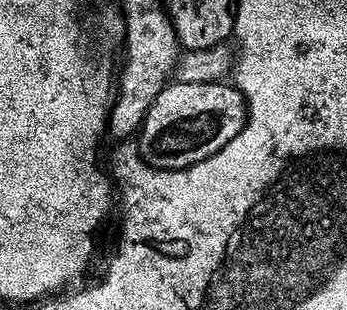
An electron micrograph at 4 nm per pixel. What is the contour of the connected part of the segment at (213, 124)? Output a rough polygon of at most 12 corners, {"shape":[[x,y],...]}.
{"shape":[[172,80],[153,99],[137,152],[184,169],[246,121],[234,84]]}

